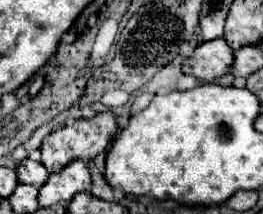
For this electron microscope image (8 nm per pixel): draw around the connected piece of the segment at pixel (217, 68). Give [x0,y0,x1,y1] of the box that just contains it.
[182,39,234,83]

